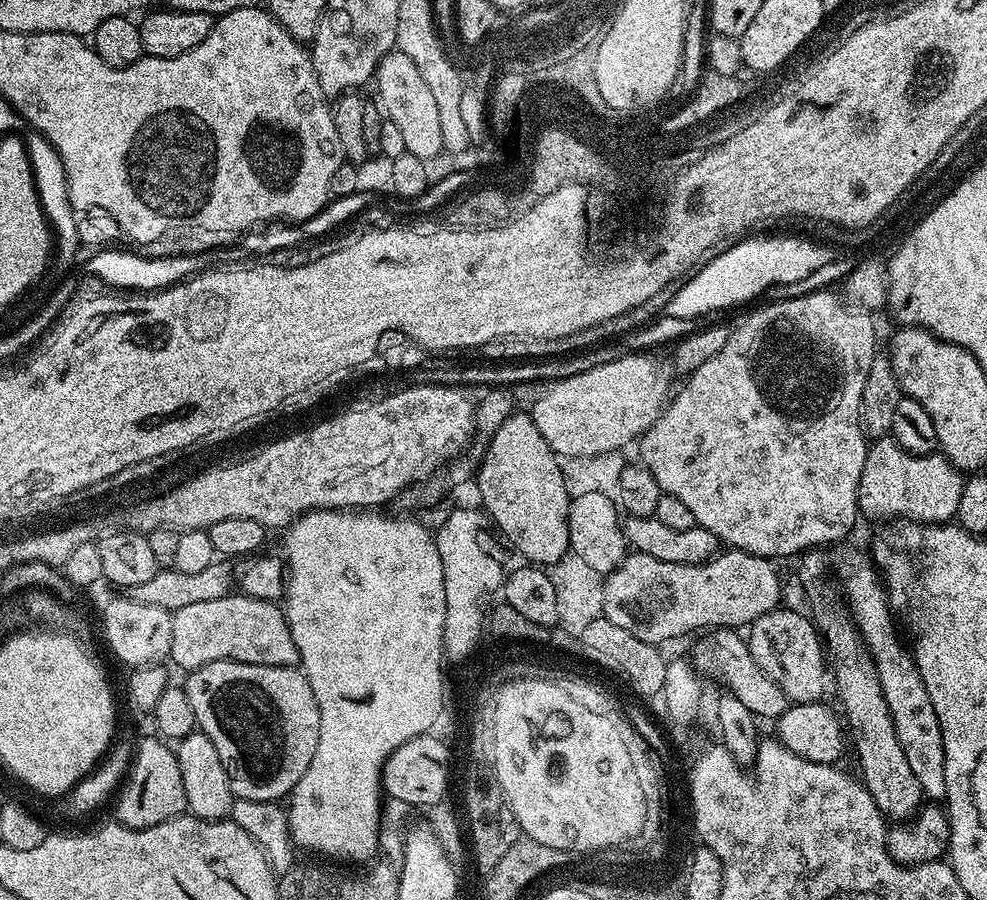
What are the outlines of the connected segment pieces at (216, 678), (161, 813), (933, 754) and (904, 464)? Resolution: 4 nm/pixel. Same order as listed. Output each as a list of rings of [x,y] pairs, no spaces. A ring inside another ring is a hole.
[[[211,660],[201,668],[191,669],[187,676],[188,681],[183,681],[182,687],[186,698],[190,698],[196,727],[214,742],[214,750],[218,750],[218,758],[222,758],[233,797],[283,801],[302,774],[306,774],[306,766],[310,766],[310,758],[314,758],[314,750],[318,750],[318,702],[303,671],[296,666],[258,666],[233,660]]]
[[[144,738],[135,745],[127,776],[118,789],[119,798],[120,809],[117,810],[115,819],[127,828],[158,826],[176,816],[185,815],[188,803],[186,786],[182,786],[182,770],[178,766],[175,751],[163,739]]]
[[[856,548],[850,549],[837,564],[835,561],[834,572],[835,575],[836,572],[840,575],[840,580],[844,583],[846,607],[852,613],[856,627],[860,629],[860,637],[868,645],[872,660],[876,663],[886,706],[894,718],[902,750],[906,750],[906,762],[910,762],[910,770],[914,770],[914,778],[918,778],[925,797],[932,802],[943,801],[946,794],[946,754],[942,750],[942,730],[938,714],[934,714],[930,694],[926,694],[926,682],[922,682],[922,674],[918,674],[916,659],[905,645],[904,648],[900,645],[900,640],[896,637],[898,624],[892,609],[888,607],[884,581],[871,559],[865,553],[863,556]]]
[[[891,435],[882,436],[873,439],[868,445],[868,453],[866,454],[866,462],[862,466],[862,478],[858,482],[858,502],[856,507],[861,517],[869,516],[872,520],[892,520],[888,522],[915,522],[917,524],[946,524],[955,517],[958,510],[958,502],[962,502],[962,486],[965,477],[959,468],[954,467],[948,459],[939,451],[934,451],[929,456],[915,456],[906,450],[902,450],[902,446],[898,446],[898,442],[892,439]]]

